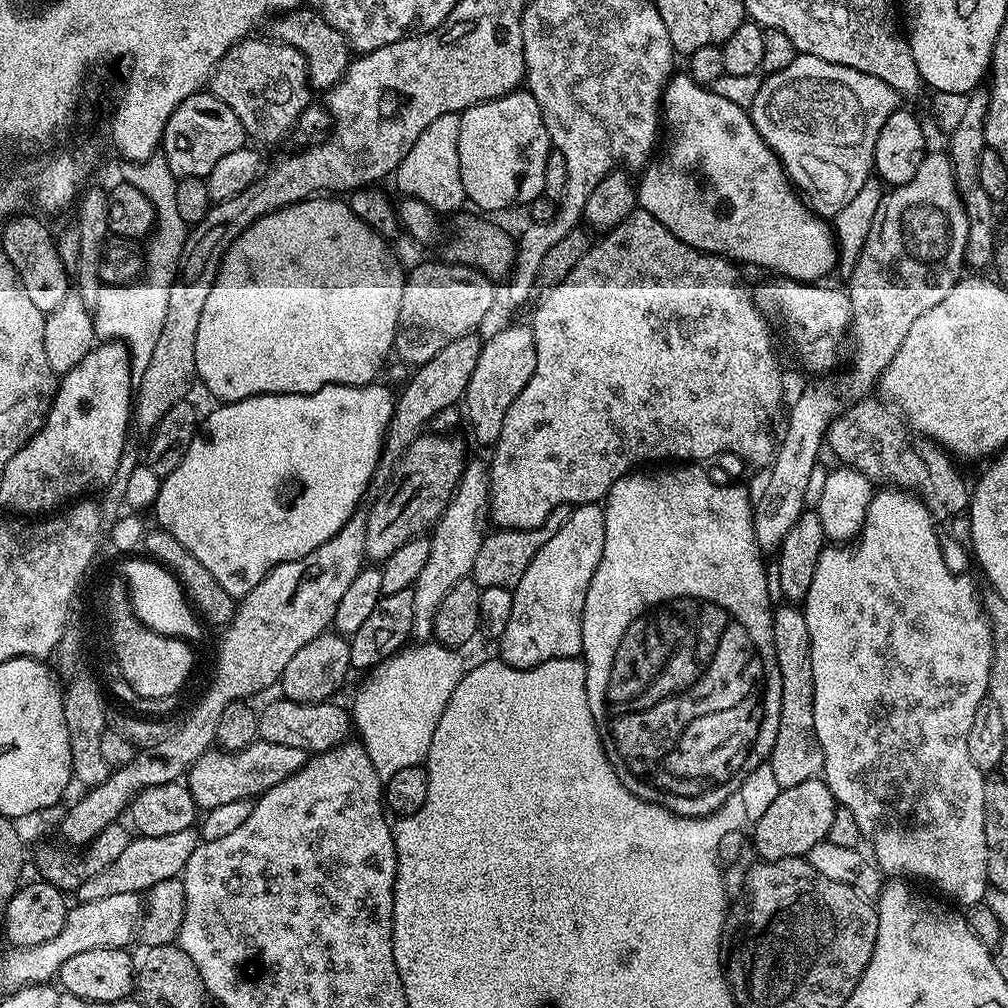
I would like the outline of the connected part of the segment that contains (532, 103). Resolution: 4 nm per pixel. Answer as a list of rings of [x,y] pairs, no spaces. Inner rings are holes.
[[[526,90],[508,92],[496,100],[483,100],[480,104],[466,109],[460,117],[458,134],[458,162],[464,195],[473,200],[485,213],[500,212],[503,208],[512,208],[515,204],[528,206],[533,200],[544,196],[546,162],[549,152],[553,151],[552,140],[544,125],[544,116],[536,99]]]

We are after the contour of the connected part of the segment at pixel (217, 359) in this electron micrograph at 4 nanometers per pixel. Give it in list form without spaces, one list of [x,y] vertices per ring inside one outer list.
[[[309,198],[301,200],[298,204],[291,204],[285,208],[280,208],[276,212],[266,214],[262,218],[258,218],[256,222],[251,224],[236,241],[228,247],[228,251],[224,253],[224,261],[220,263],[218,274],[214,278],[214,286],[210,286],[210,294],[206,298],[206,307],[202,309],[202,322],[198,322],[198,342],[196,343],[196,374],[199,383],[208,387],[208,392],[212,396],[217,396],[217,401],[231,402],[233,400],[245,400],[251,396],[273,396],[274,394],[310,394],[322,390],[328,384],[370,384],[377,379],[376,376],[384,368],[384,359],[389,355],[393,355],[396,346],[396,331],[398,330],[398,310],[402,310],[402,290],[404,289],[404,281],[406,279],[405,269],[400,269],[400,264],[396,261],[394,253],[388,249],[389,241],[385,237],[380,236],[373,228],[366,226],[366,222],[362,222],[362,218],[358,218],[354,214],[354,210],[340,198]]]

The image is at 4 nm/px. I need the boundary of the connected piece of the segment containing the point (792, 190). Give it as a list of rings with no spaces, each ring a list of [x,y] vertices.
[[[676,74],[669,79],[667,86],[664,87],[662,120],[666,125],[666,132],[672,135],[672,149],[664,153],[661,151],[643,169],[642,175],[644,177],[638,180],[638,204],[643,211],[649,212],[654,218],[658,218],[658,222],[662,222],[662,226],[669,228],[679,240],[686,242],[691,248],[697,248],[700,252],[712,252],[716,256],[727,256],[729,260],[739,262],[741,265],[757,264],[760,268],[773,268],[776,271],[773,273],[789,280],[820,282],[825,279],[823,276],[831,268],[837,267],[836,237],[829,221],[825,217],[817,216],[803,199],[800,201],[796,197],[798,195],[797,189],[790,183],[787,172],[780,165],[780,159],[772,153],[770,145],[760,137],[758,130],[752,125],[752,117],[748,108],[738,106],[734,102],[730,102],[728,98],[722,98],[722,94],[714,94],[711,87],[694,83],[687,74],[680,74],[680,76]]]

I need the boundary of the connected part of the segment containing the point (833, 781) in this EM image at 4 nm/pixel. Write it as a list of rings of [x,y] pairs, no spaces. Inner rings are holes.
[[[881,487],[873,495],[866,510],[864,525],[854,541],[854,546],[826,546],[822,550],[818,558],[818,570],[814,570],[814,579],[810,582],[810,592],[802,601],[802,611],[806,618],[806,630],[810,630],[810,666],[814,666],[812,713],[814,730],[824,755],[822,779],[830,786],[837,805],[854,814],[861,837],[872,847],[871,859],[881,873],[896,872],[892,874],[899,874],[913,881],[925,880],[926,883],[933,884],[938,891],[945,892],[940,894],[949,901],[957,900],[952,902],[967,906],[981,903],[990,888],[984,825],[986,776],[978,770],[978,766],[974,766],[974,761],[970,758],[970,746],[966,746],[966,738],[974,722],[974,713],[988,696],[992,665],[992,623],[984,612],[981,593],[976,593],[975,582],[968,576],[955,576],[951,566],[944,561],[940,536],[936,533],[935,526],[937,527],[934,517],[921,497],[903,488]]]

